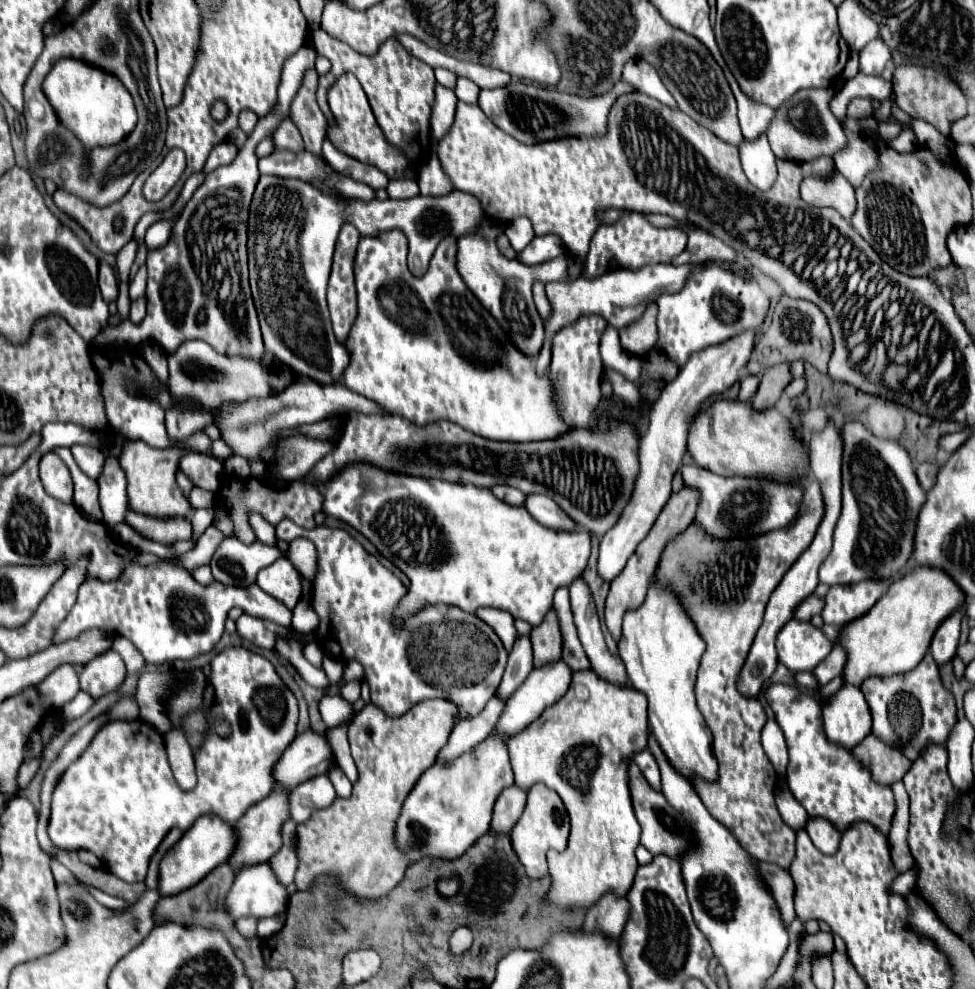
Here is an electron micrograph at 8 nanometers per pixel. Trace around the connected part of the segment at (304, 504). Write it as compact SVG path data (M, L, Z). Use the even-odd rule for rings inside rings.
M230 475L230 477L224 479L220 497L222 497L224 505L228 507L230 519L234 521L236 537L240 541L244 541L246 545L256 541L254 531L248 525L248 513L250 511L260 513L270 525L278 525L282 519L290 519L290 521L294 521L296 525L300 525L304 529L312 529L316 525L314 523L314 513L318 513L322 509L322 505L320 505L322 503L322 495L318 493L318 489L314 485L302 485L302 481L296 481L296 483L292 481L284 491L274 491L274 489L270 489L268 485L264 485L264 483L256 481L256 479L242 481L242 479Z

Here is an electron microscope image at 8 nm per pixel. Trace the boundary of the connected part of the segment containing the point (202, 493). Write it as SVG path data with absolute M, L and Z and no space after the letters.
M193 486L189 502L194 509L211 508L215 503L215 498L210 492Z

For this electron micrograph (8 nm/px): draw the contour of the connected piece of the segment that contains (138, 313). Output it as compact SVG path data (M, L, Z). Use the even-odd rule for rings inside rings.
M138 297L130 307L130 321L142 321L146 315L146 297Z

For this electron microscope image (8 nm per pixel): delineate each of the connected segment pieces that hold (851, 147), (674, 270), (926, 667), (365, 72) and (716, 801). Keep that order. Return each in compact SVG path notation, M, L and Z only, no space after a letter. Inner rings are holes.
M846 131L848 149L834 155L836 169L850 181L852 187L858 187L864 175L876 169L876 151L856 133Z
M646 265L638 271L628 271L628 269L616 269L616 271L608 271L596 279L588 279L588 277L578 277L574 281L566 281L566 283L546 283L546 295L548 295L548 301L552 305L552 315L548 317L546 321L546 327L548 327L548 333L546 333L546 343L540 351L540 359L546 359L550 357L550 343L552 343L552 337L554 337L554 331L558 331L560 327L564 325L572 325L576 323L576 319L580 317L586 317L586 315L600 315L608 321L608 325L620 329L620 327L626 327L630 325L632 321L640 319L640 315L644 313L646 305L652 303L658 295L662 293L678 293L686 281L686 275L690 273L690 267L692 265L680 265L680 267L674 267L674 265Z
M930 653L908 673L890 675L890 677L868 677L860 685L870 711L872 711L872 733L880 737L886 745L900 749L908 759L916 759L930 743L944 745L948 733L956 723L956 705L950 691L942 687L940 671ZM904 695L902 701L894 697Z
M314 29L314 49L322 57L330 59L332 71L322 75L318 81L318 105L322 113L326 115L329 123L334 121L334 117L326 101L328 89L334 85L336 77L340 73L354 73L358 81L362 81L362 87L366 89L370 107L374 111L374 117L384 131L388 143L400 147L408 157L412 157L412 163L418 167L430 157L430 115L432 115L432 105L434 105L434 71L430 65L418 61L416 57L408 55L404 47L396 39L388 39L382 43L382 49L374 55L362 55L348 47L345 43L326 35L322 29ZM334 65L344 65L344 67L334 67Z
M810 477L810 483L806 481L804 501L800 505L798 517L794 525L752 537L752 539L730 539L730 541L718 541L700 531L698 525L690 525L682 535L678 535L662 553L660 563L656 567L656 575L660 583L670 585L682 599L682 605L688 609L688 615L696 623L700 635L706 641L706 651L700 661L698 669L698 681L696 681L696 701L700 711L704 713L704 719L714 735L714 755L720 765L720 779L718 783L704 783L696 781L696 793L700 795L702 803L706 807L716 807L716 819L730 829L730 833L736 835L736 841L758 861L764 863L776 863L782 869L788 869L794 859L794 841L796 833L784 825L782 817L774 803L774 789L776 789L776 771L772 763L768 761L762 743L760 733L766 723L764 709L756 699L746 699L736 691L736 679L740 673L742 663L746 661L746 655L750 651L750 645L754 641L754 635L758 631L758 625L762 623L766 603L772 595L772 591L782 581L784 573L796 563L796 559L808 549L812 543L816 529L824 517L824 499L820 493L820 483Z

